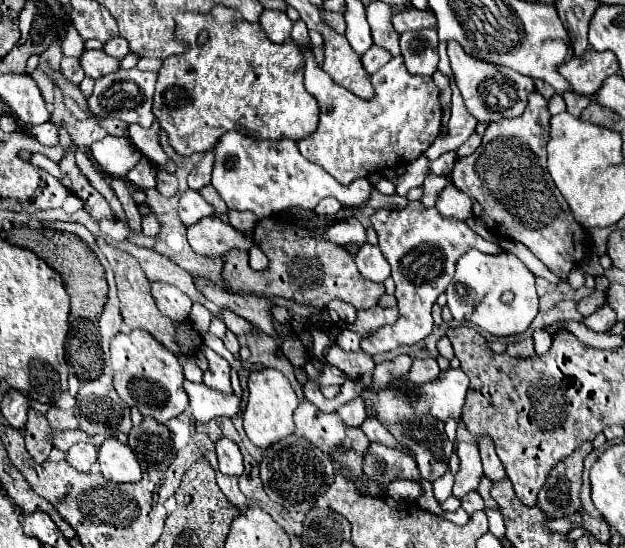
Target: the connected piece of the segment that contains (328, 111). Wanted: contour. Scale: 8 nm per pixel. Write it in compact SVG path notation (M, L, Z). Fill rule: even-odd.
M303 49L303 53L305 87L321 107L321 121L311 137L297 141L297 147L305 159L321 165L341 185L411 163L425 153L425 149L441 133L441 91L431 77L407 73L403 57L393 57L372 75L375 99L363 101L351 91L335 85L331 77L315 65L311 49Z

